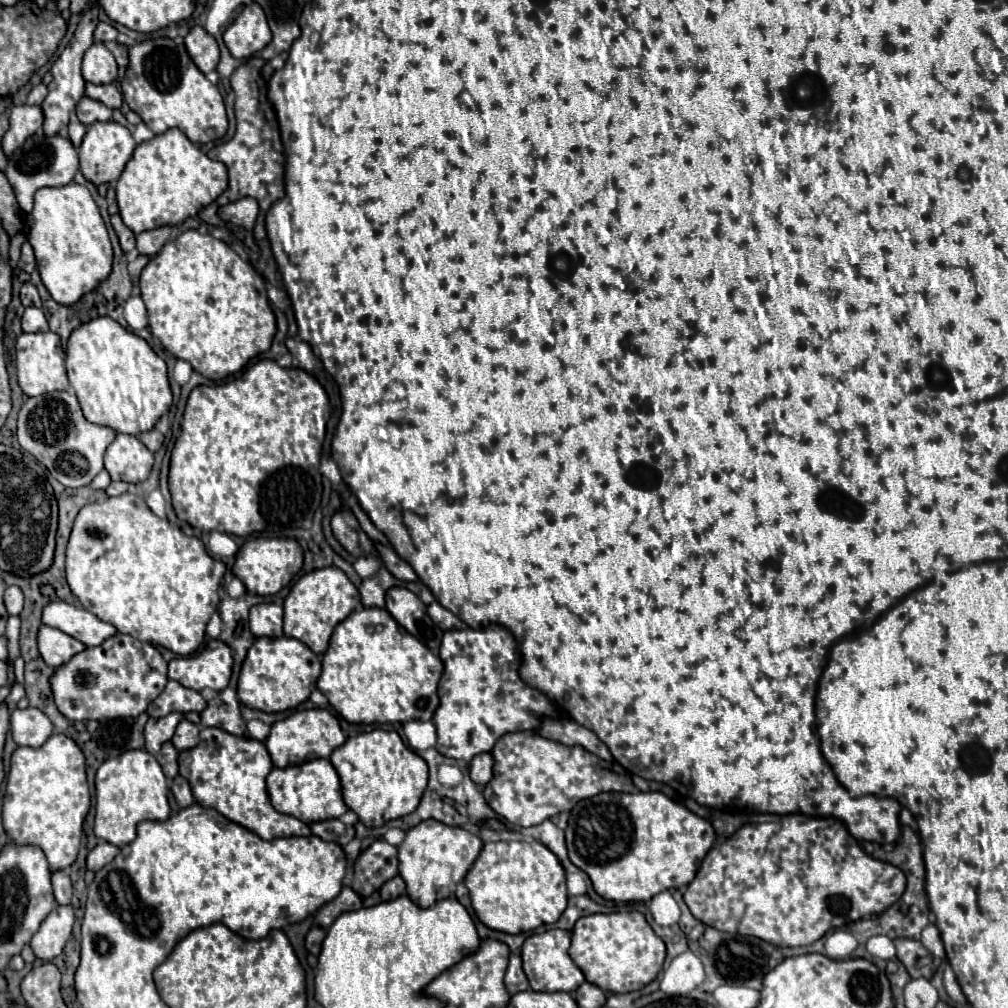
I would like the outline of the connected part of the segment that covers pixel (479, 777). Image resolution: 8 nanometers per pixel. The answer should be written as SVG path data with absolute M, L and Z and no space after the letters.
M480 753L470 761L468 775L476 785L486 785L492 779L492 755L490 753Z

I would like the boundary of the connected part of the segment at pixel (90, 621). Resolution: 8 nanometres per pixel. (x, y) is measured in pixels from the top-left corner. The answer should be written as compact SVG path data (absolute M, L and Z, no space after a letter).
M52 601L50 605L46 605L42 613L42 621L48 627L60 629L70 637L76 637L88 647L96 647L118 633L112 625L100 621L94 613L64 601Z

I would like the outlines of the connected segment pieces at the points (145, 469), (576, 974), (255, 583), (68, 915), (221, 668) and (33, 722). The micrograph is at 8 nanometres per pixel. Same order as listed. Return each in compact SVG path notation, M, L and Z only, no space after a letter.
M118 433L104 453L104 467L112 481L140 483L146 481L154 463L154 455L134 435Z
M548 929L542 933L534 933L524 941L522 963L524 963L524 973L526 973L530 987L534 991L566 991L566 993L572 993L584 983L584 973L574 965L574 961L568 955L570 939L572 939L570 931Z
M254 537L248 539L236 553L234 575L246 585L248 593L256 595L274 595L282 587L286 587L292 577L302 569L302 547L296 539L270 539L270 537Z
M70 905L56 907L40 925L40 929L34 933L30 947L38 959L52 961L58 957L70 939L74 925L74 911Z
M210 639L206 647L190 657L176 657L168 663L168 677L194 691L222 691L232 673L232 651L220 639Z
M34 707L12 711L10 723L12 723L12 737L18 747L38 749L54 733L54 725L50 723L50 719L40 709Z

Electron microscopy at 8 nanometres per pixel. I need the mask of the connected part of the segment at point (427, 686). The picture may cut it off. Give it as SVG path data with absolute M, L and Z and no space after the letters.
M380 607L352 611L336 625L330 645L322 655L322 673L316 687L328 697L330 705L348 723L406 723L412 719L428 721L438 707L438 683L444 665L424 643L412 637L396 619Z

